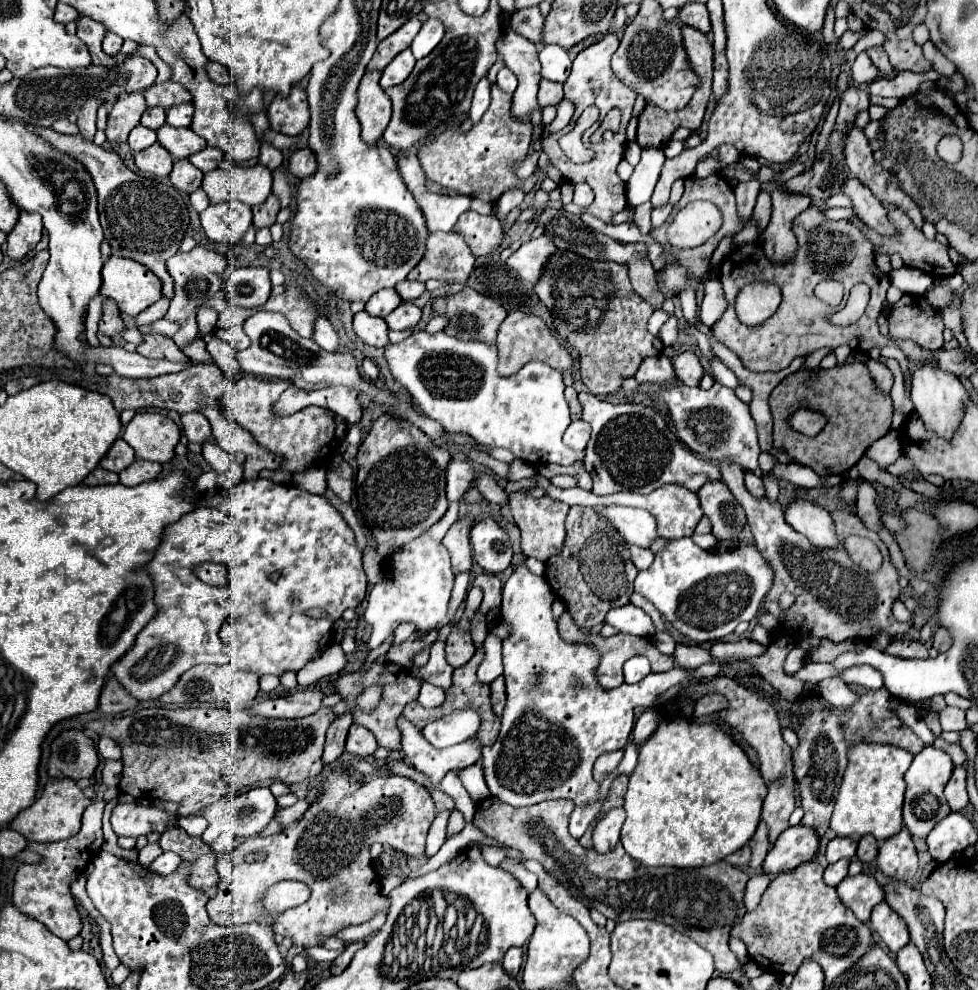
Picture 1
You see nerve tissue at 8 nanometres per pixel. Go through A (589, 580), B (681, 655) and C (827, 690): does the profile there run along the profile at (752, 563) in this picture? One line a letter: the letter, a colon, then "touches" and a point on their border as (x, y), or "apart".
A: touches (634, 581)
B: touches (693, 644)
C: apart

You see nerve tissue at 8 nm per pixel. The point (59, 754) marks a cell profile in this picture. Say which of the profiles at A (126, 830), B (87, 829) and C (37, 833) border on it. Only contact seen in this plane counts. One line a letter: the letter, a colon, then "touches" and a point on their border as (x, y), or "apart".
A: apart
B: apart
C: touches (63, 778)

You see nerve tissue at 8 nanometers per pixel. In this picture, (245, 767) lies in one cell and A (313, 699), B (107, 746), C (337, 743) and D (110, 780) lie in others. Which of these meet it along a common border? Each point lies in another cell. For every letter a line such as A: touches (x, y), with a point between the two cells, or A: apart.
A: touches (283, 718)
B: touches (116, 742)
C: touches (325, 740)
D: touches (122, 772)

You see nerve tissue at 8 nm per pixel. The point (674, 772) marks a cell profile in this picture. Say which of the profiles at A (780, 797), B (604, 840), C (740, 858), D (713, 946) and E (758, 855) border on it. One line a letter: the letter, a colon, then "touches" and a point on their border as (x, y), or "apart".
A: touches (766, 793)
B: touches (623, 823)
C: touches (740, 849)
D: touches (664, 865)
E: touches (754, 831)

